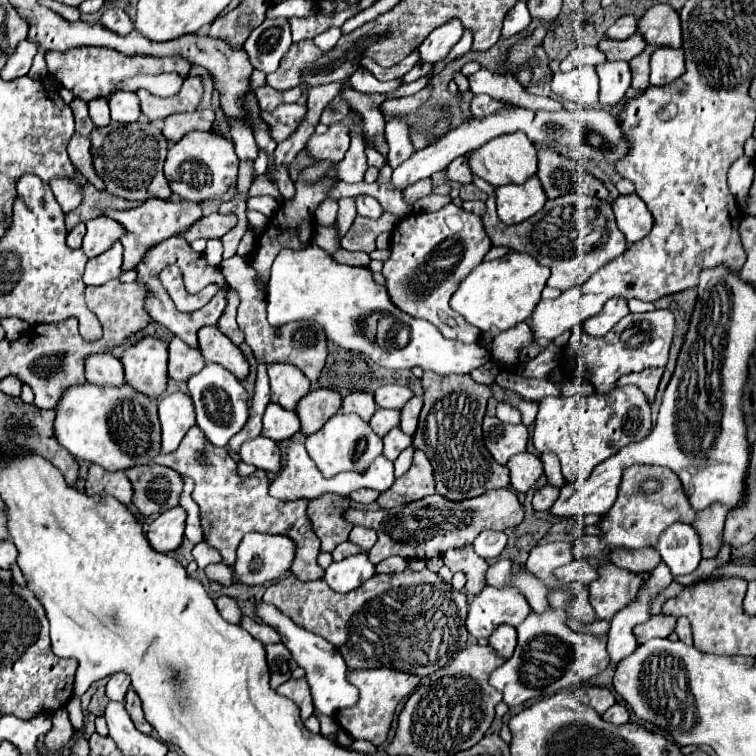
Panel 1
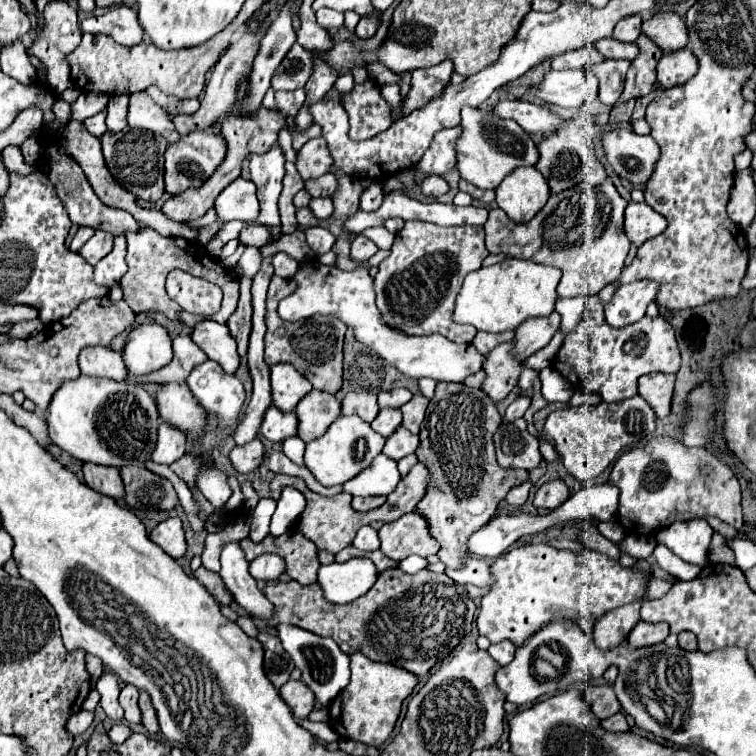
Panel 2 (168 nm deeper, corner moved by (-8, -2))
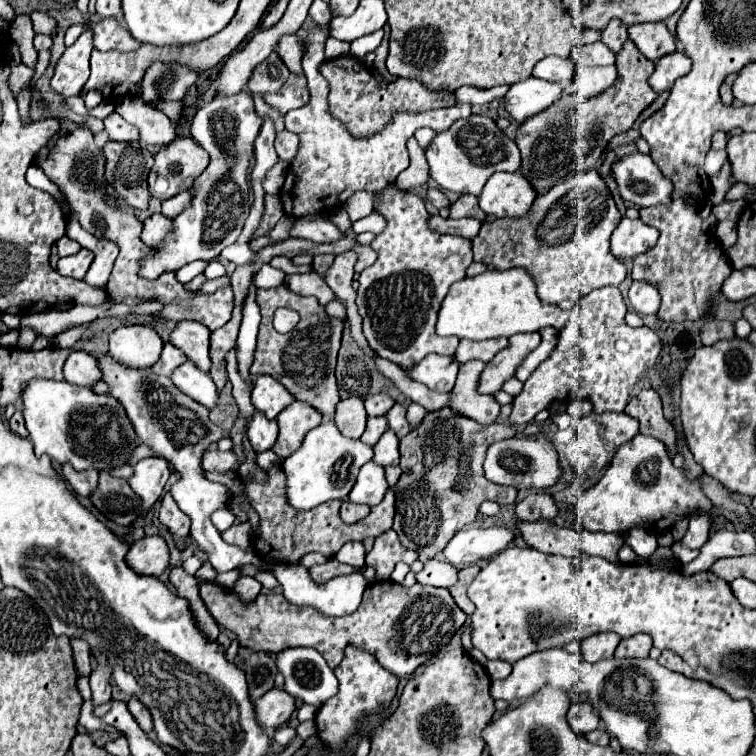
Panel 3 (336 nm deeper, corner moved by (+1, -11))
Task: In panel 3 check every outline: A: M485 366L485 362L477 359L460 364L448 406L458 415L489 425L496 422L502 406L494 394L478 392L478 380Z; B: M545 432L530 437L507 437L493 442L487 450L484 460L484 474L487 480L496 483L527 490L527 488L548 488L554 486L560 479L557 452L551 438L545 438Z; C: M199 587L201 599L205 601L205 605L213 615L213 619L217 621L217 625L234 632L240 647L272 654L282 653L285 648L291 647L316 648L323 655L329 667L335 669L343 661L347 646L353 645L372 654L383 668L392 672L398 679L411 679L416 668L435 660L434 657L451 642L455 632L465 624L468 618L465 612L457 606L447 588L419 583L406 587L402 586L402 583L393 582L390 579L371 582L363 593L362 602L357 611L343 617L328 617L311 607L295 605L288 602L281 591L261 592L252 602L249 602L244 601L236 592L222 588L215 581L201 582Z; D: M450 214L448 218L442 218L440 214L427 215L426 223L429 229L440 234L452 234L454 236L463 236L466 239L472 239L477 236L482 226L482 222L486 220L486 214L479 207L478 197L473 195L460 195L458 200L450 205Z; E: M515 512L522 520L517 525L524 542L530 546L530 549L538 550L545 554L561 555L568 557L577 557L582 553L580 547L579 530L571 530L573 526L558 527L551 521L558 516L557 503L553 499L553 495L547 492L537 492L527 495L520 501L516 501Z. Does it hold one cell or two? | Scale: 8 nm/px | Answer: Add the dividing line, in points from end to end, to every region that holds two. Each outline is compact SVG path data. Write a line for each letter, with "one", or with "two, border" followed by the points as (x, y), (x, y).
A: one
B: one
C: one
D: two, border (449, 217), (460, 218), (469, 216), (475, 217), (481, 222)
E: two, border (522, 521), (547, 520), (550, 522)

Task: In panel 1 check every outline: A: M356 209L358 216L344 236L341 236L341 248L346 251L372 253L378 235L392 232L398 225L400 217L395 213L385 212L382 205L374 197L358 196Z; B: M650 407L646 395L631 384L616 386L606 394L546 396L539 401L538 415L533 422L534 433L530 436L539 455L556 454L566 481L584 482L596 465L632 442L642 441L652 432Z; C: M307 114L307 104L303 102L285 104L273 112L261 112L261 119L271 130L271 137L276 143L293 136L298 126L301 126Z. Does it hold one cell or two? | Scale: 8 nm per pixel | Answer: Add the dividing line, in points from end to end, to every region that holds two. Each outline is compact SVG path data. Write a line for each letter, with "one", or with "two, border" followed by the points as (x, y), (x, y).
A: two, border (385, 212), (375, 219), (367, 216), (358, 216)
B: one
C: one

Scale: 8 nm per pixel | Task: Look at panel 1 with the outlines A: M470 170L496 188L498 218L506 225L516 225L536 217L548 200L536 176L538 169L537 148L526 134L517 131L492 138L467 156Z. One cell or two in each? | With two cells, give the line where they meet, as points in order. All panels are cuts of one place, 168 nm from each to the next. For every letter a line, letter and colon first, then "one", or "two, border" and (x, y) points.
A: two, border (535, 175), (523, 183), (508, 183), (497, 187)

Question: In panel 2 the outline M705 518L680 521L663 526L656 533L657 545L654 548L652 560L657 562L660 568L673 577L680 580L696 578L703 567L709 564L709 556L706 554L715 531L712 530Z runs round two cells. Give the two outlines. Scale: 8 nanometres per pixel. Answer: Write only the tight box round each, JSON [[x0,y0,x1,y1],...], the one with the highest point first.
[[656,518,715,568],[652,542,701,580]]

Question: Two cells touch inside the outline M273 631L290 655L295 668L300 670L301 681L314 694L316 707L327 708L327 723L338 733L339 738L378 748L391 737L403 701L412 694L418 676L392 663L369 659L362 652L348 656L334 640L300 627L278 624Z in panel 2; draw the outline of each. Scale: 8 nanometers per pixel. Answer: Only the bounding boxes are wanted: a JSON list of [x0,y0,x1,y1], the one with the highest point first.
[[274,624,351,708],[327,652,418,748]]

